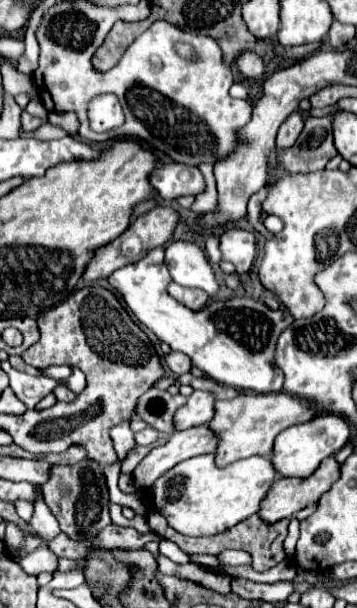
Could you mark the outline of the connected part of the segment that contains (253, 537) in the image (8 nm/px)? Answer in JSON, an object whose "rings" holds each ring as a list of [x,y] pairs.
{"rings":[[[139,491],[143,495],[143,499],[147,501],[147,523],[151,527],[151,531],[163,539],[169,539],[173,543],[177,543],[185,553],[193,555],[193,553],[211,553],[211,555],[219,555],[221,551],[225,549],[243,549],[251,555],[251,567],[255,571],[267,571],[271,567],[275,567],[277,563],[281,563],[285,559],[285,549],[283,549],[283,541],[287,537],[287,525],[289,525],[289,519],[281,519],[277,523],[267,523],[263,521],[259,515],[251,515],[249,519],[237,523],[235,527],[231,527],[229,531],[223,531],[223,533],[217,533],[213,537],[187,537],[187,535],[181,535],[179,531],[173,531],[173,527],[169,527],[169,523],[165,523],[165,517],[161,517],[161,513],[157,509],[151,507],[151,501],[149,501],[149,493],[147,491]]]}

